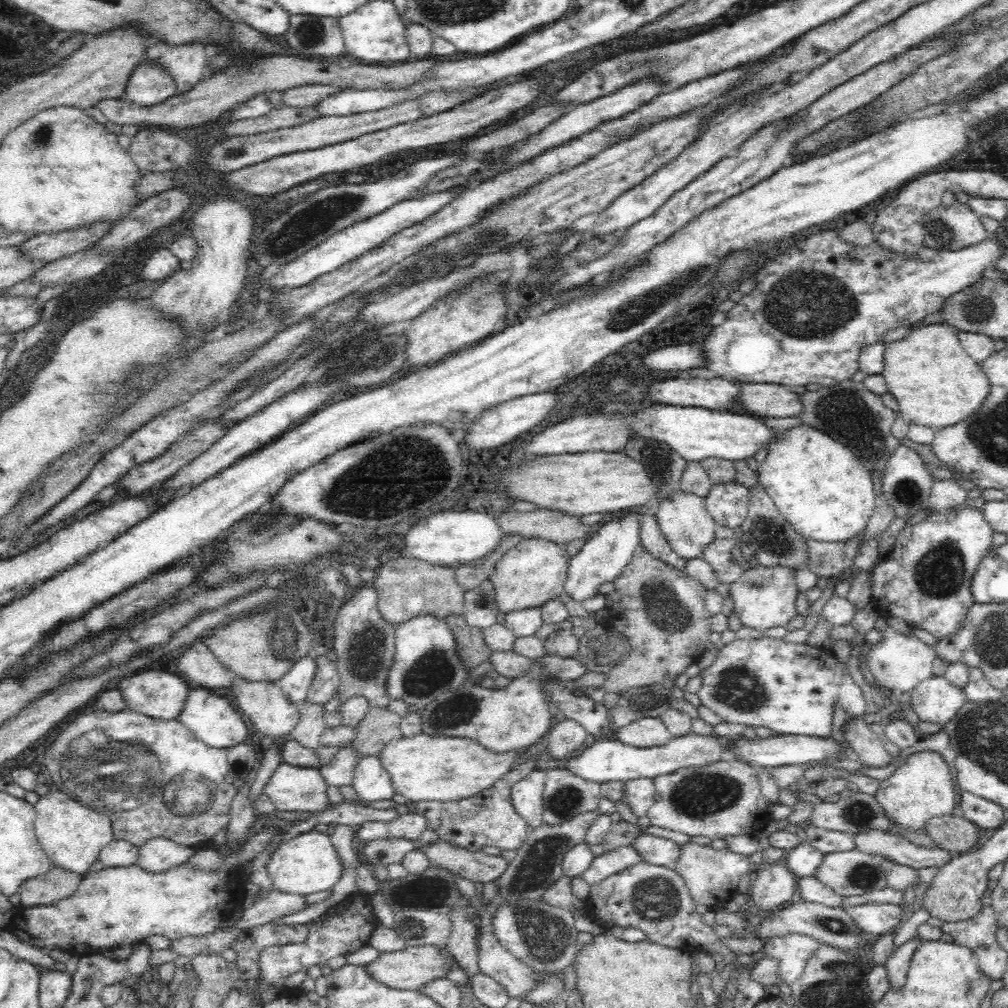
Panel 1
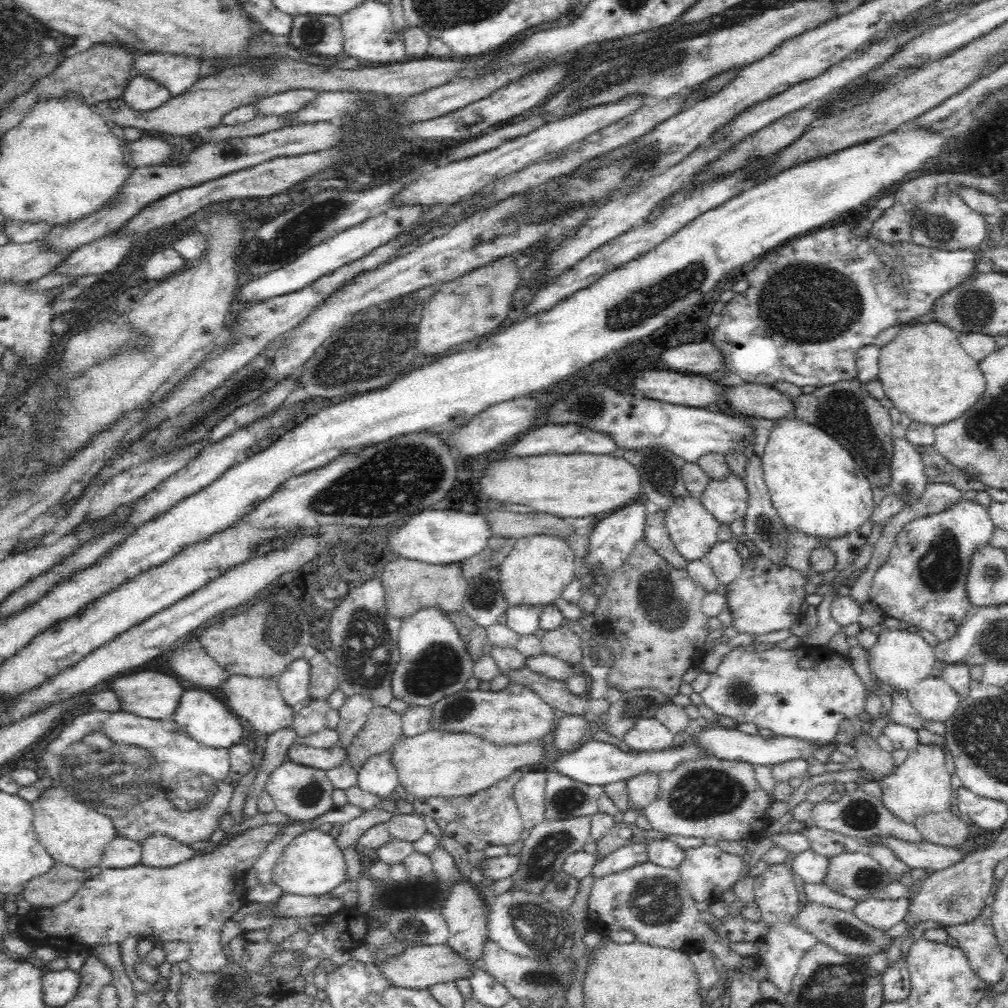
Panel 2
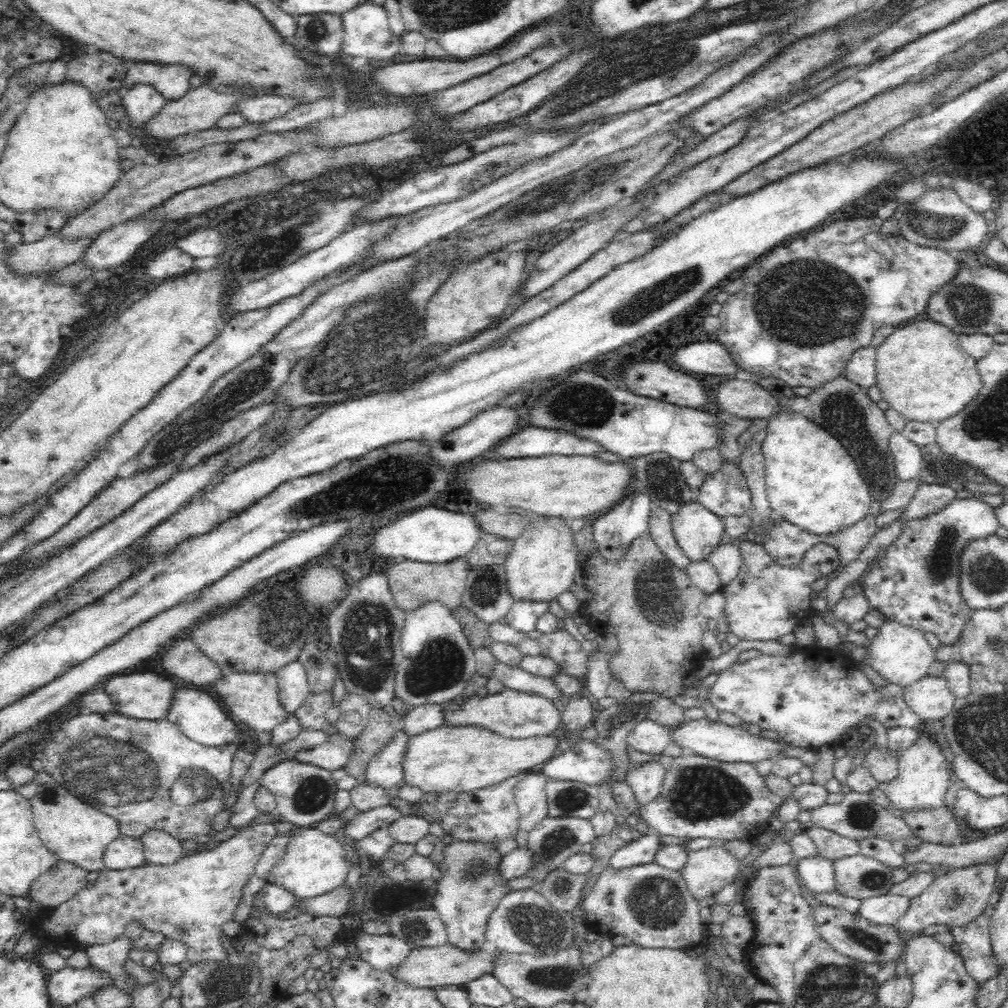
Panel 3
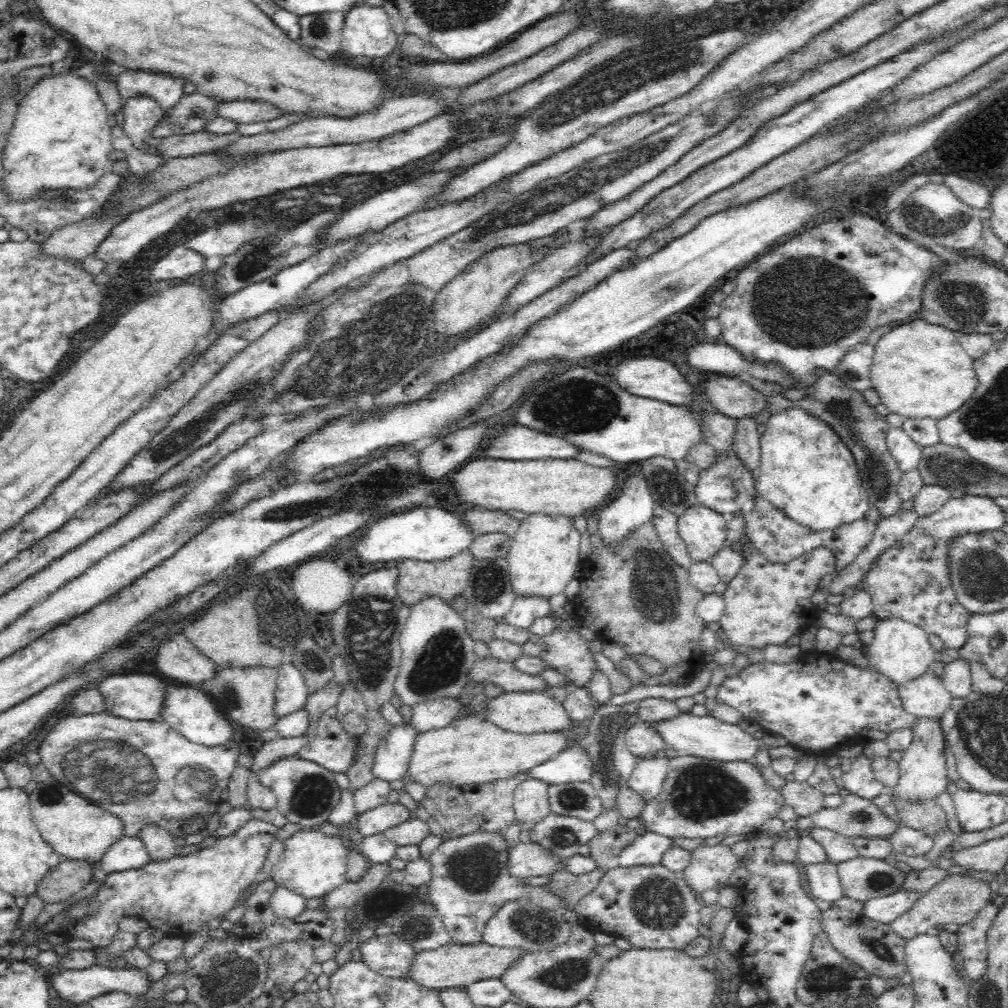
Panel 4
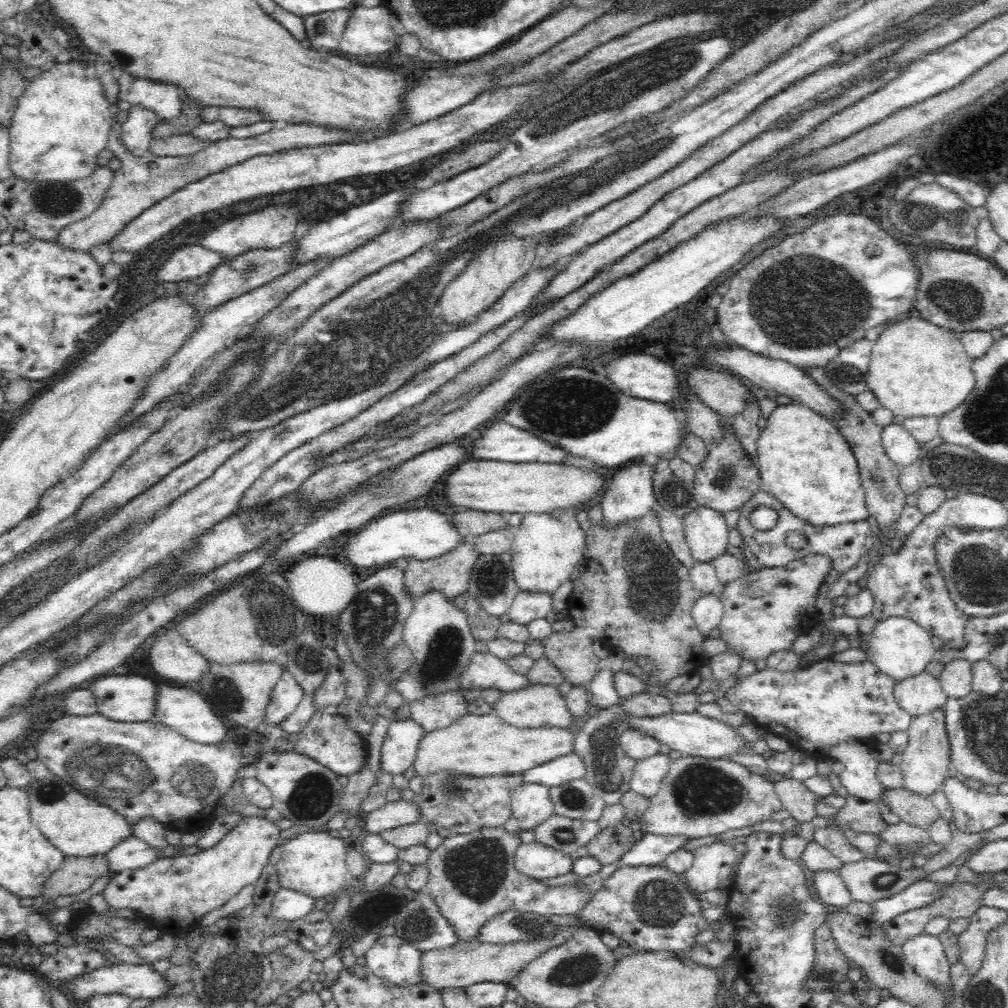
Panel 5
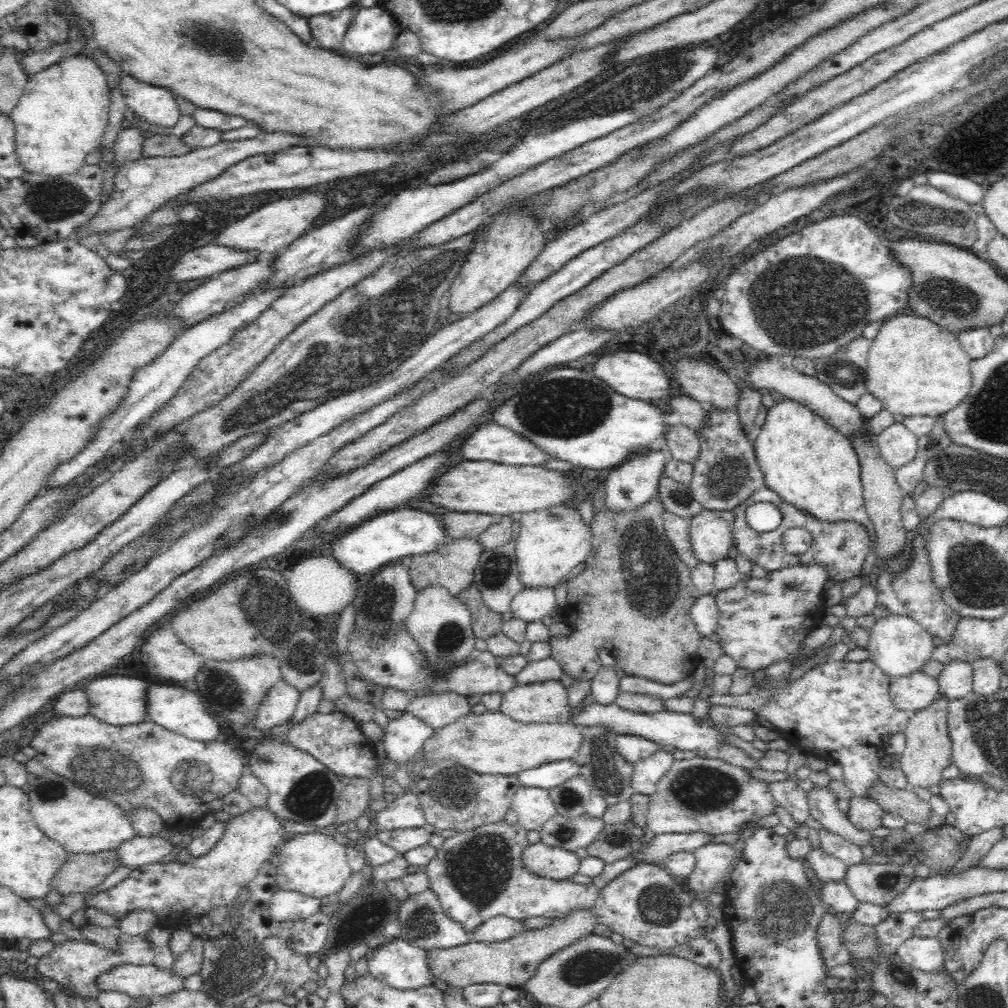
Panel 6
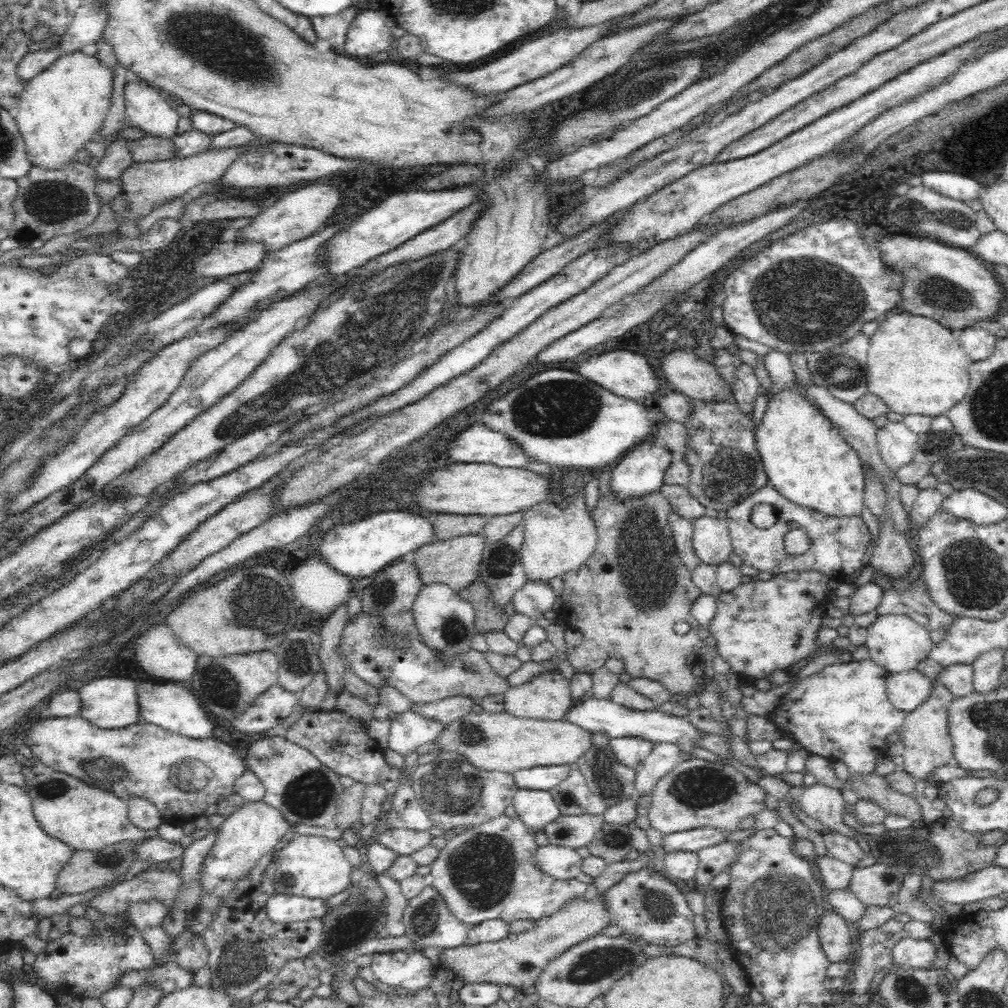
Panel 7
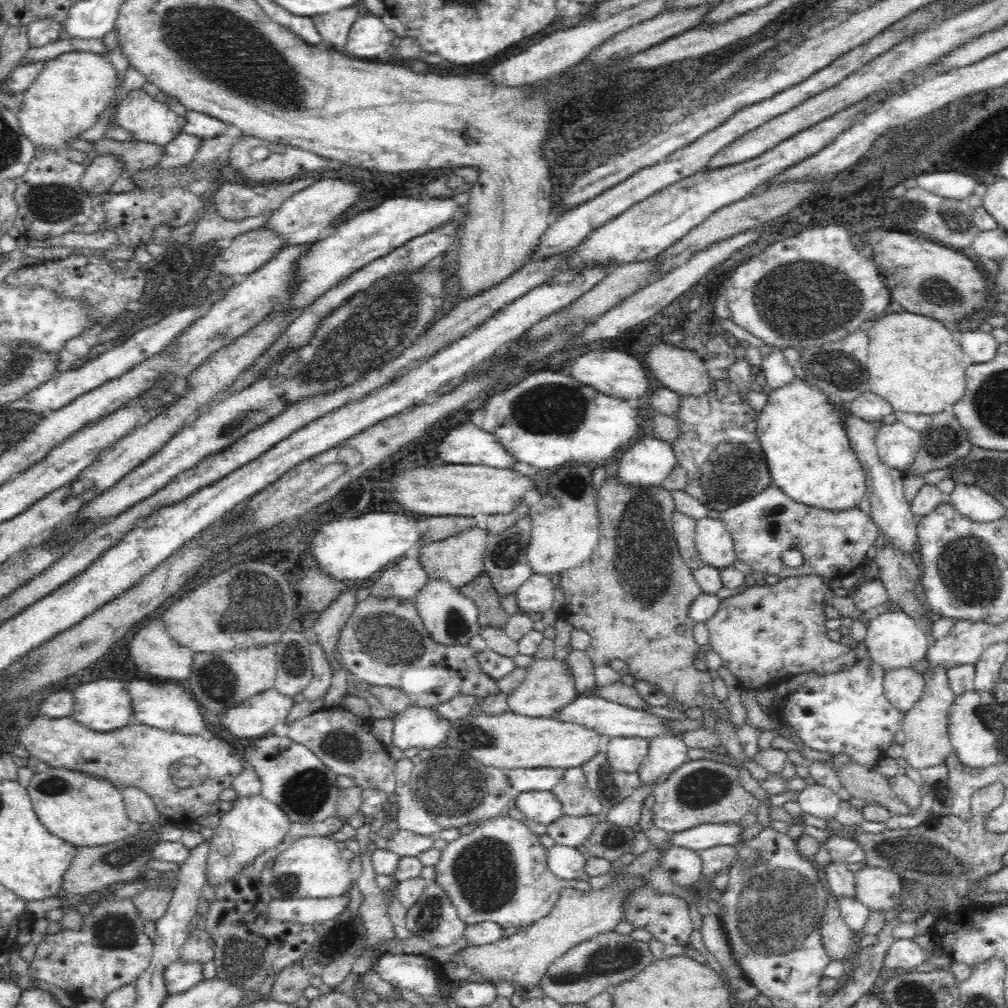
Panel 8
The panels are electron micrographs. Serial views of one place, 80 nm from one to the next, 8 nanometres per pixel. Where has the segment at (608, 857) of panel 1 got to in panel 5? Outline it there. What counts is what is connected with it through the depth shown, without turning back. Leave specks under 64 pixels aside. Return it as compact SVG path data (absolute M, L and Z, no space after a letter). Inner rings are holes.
M650 832L644 833L644 836L636 840L630 850L622 854L620 864L622 866L660 865L670 852L683 848L688 839L682 835L662 836Z

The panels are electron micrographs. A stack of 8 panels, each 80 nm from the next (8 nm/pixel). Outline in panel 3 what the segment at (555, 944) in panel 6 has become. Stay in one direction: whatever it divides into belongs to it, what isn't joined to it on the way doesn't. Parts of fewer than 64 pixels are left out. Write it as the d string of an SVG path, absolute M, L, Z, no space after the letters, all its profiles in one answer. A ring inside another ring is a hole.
M447 942L442 946L412 948L410 954L396 968L388 972L398 981L413 987L436 988L450 984L461 986L473 981L474 978L480 978L482 974L490 974L494 970L492 962L494 962L494 953L488 954L482 949L464 951Z

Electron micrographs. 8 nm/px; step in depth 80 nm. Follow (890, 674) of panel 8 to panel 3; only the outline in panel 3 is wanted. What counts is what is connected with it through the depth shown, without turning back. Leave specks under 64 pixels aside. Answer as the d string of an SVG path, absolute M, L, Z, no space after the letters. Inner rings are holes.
M926 676L903 690L910 710L925 721L942 720L954 710L956 698L943 677Z

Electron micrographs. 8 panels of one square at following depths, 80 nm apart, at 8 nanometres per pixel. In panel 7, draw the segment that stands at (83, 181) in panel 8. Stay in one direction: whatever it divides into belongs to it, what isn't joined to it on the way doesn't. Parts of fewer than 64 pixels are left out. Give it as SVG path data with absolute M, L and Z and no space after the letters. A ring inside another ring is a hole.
M115 136L114 141L108 145L100 164L93 168L95 178L98 178L98 180L104 180L104 178L114 180L114 178L118 178L134 162L130 150L132 142L134 141Z

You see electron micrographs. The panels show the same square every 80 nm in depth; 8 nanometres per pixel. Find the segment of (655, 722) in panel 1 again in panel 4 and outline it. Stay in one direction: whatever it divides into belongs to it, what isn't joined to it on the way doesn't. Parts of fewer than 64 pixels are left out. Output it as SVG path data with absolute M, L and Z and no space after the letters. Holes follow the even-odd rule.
M639 721L626 731L625 743L635 757L642 759L650 758L668 746L653 723L644 721Z

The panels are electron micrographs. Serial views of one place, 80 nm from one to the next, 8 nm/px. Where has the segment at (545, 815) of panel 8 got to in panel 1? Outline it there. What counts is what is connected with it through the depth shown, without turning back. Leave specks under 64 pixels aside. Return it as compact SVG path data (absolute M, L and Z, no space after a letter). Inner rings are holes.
M536 768L511 789L512 805L530 830L543 824L542 794L546 777L546 771Z

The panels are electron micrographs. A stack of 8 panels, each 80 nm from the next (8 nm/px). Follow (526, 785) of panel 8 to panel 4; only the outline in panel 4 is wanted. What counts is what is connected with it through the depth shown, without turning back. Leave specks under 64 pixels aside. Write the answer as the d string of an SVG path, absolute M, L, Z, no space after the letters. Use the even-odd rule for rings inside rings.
M575 742L550 760L531 768L528 775L549 785L589 782L594 772L594 763L596 762L587 755L587 750Z

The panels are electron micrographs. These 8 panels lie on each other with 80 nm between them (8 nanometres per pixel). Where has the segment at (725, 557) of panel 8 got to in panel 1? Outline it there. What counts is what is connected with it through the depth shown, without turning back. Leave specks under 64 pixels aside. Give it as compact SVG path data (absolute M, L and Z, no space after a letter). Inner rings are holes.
M680 489L664 496L657 508L654 516L658 521L658 528L672 550L685 560L701 557L706 546L715 539L714 528L717 525L706 510L705 498Z

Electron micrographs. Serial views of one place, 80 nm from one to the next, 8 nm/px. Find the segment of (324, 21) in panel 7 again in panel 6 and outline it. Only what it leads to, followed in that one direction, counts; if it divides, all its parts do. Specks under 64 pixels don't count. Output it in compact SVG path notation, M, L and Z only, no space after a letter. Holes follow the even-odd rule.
M355 7L335 10L316 16L307 17L312 43L318 48L326 48L341 53L344 34L350 26L350 21L355 11Z

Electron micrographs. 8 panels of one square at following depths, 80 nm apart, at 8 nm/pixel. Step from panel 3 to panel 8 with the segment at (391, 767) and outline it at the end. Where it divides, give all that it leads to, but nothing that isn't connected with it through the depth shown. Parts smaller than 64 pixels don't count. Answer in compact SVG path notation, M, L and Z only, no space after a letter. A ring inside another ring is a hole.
M412 704L406 710L395 713L393 721L391 743L394 747L398 747L403 751L409 748L427 748L431 750L434 746L438 746L438 744L446 740L446 734L450 730L451 724L450 721L440 717L436 711L428 709L428 707L417 707Z

